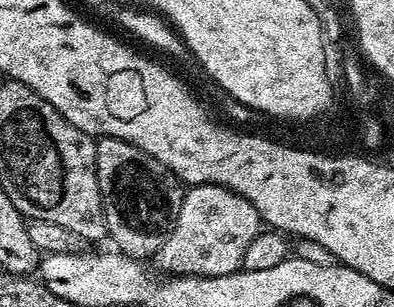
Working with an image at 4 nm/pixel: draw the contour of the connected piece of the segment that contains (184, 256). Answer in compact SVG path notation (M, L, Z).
M228 185L189 186L184 191L175 228L155 255L156 269L169 276L210 278L236 274L242 269L251 240L261 233L263 223L250 199L231 192Z

